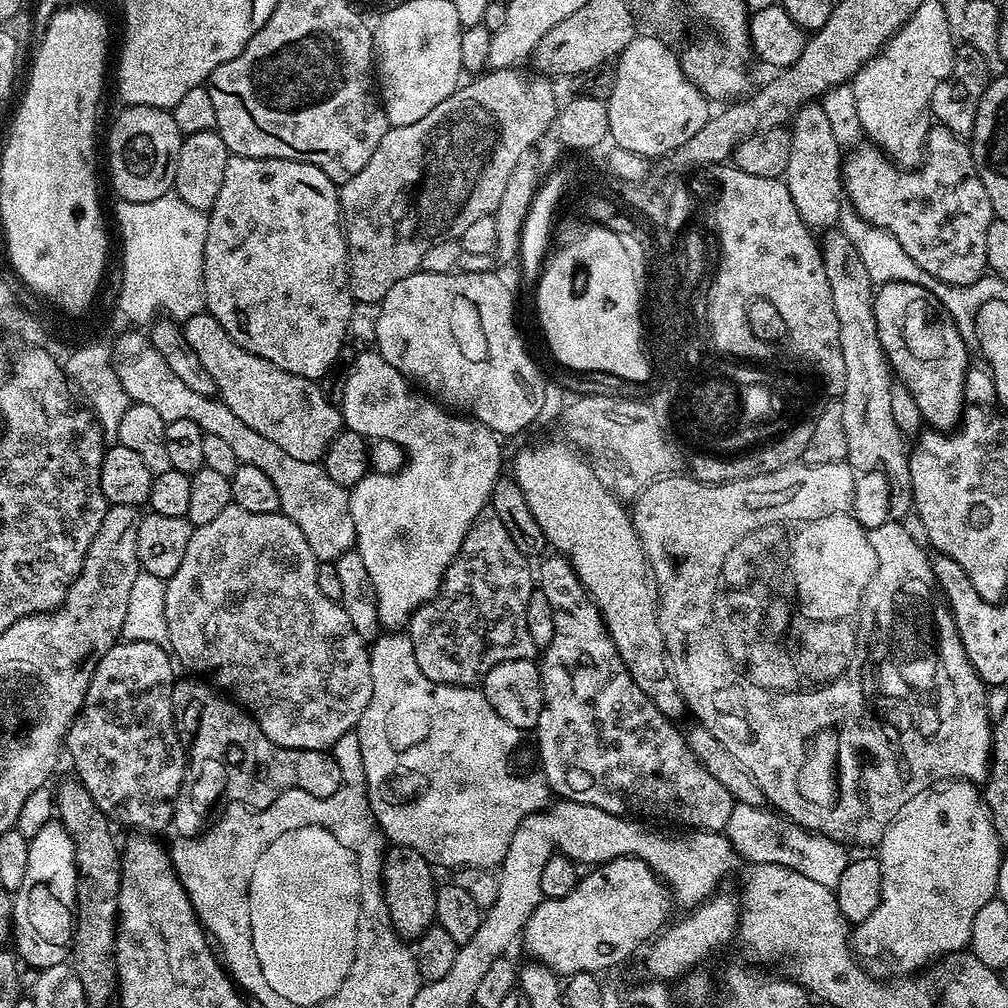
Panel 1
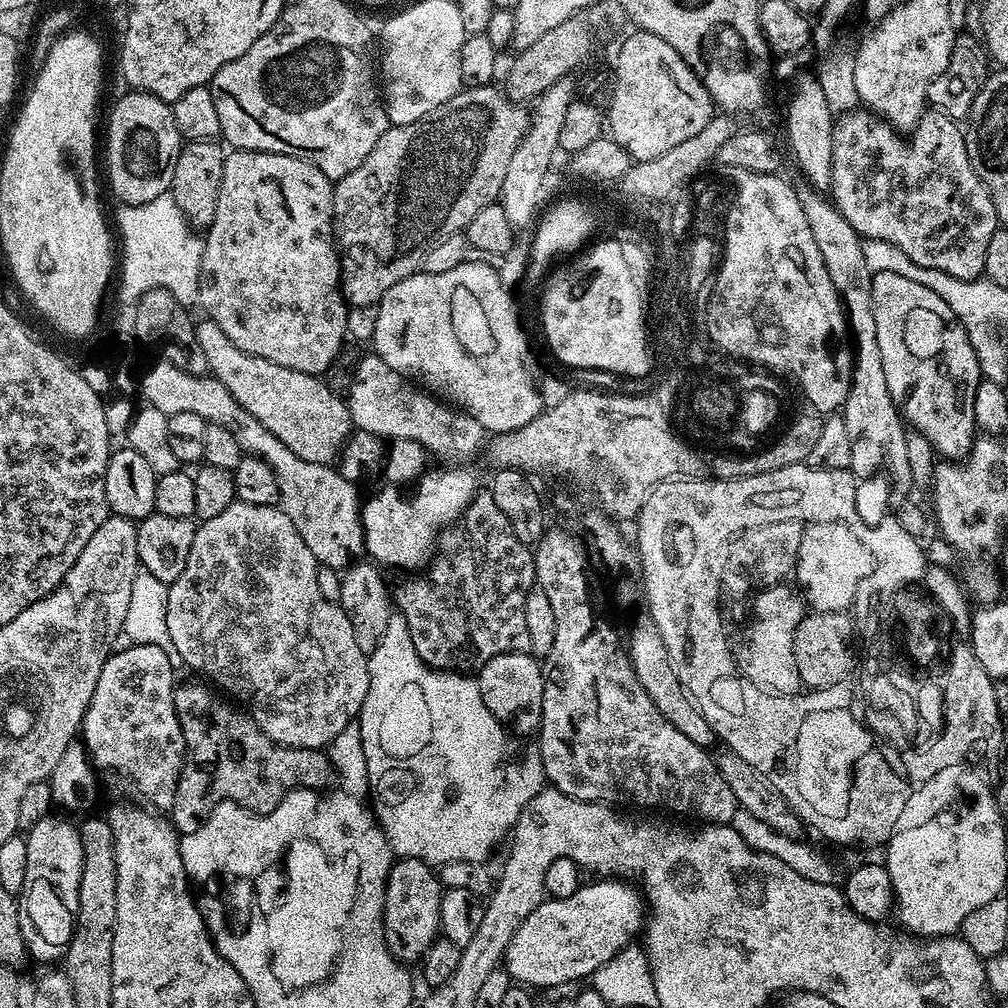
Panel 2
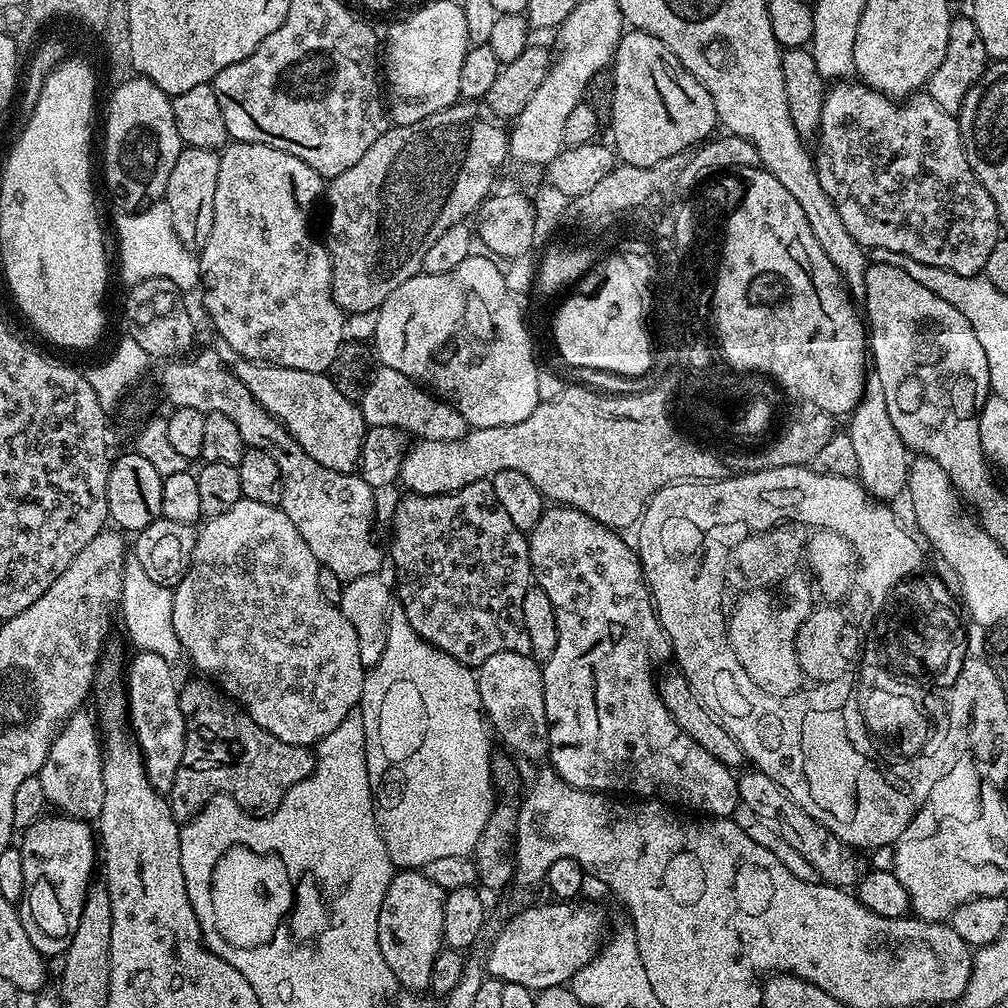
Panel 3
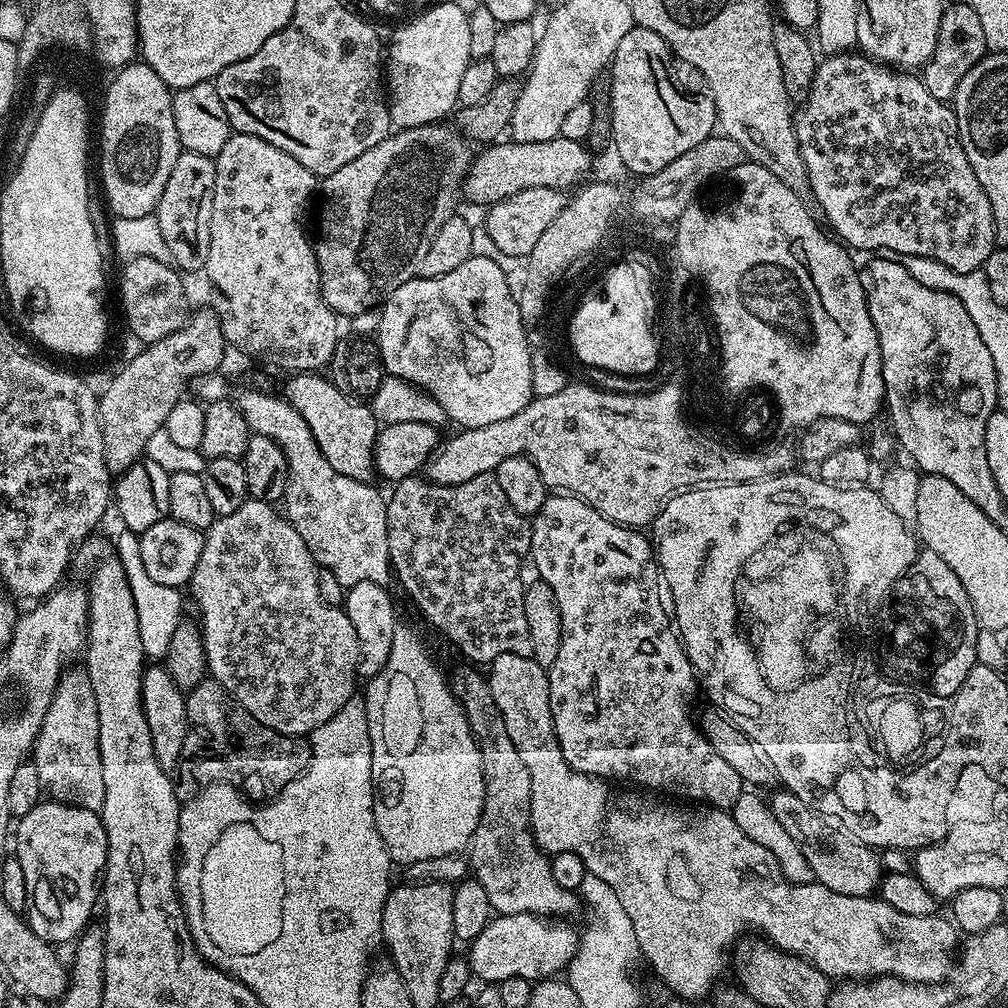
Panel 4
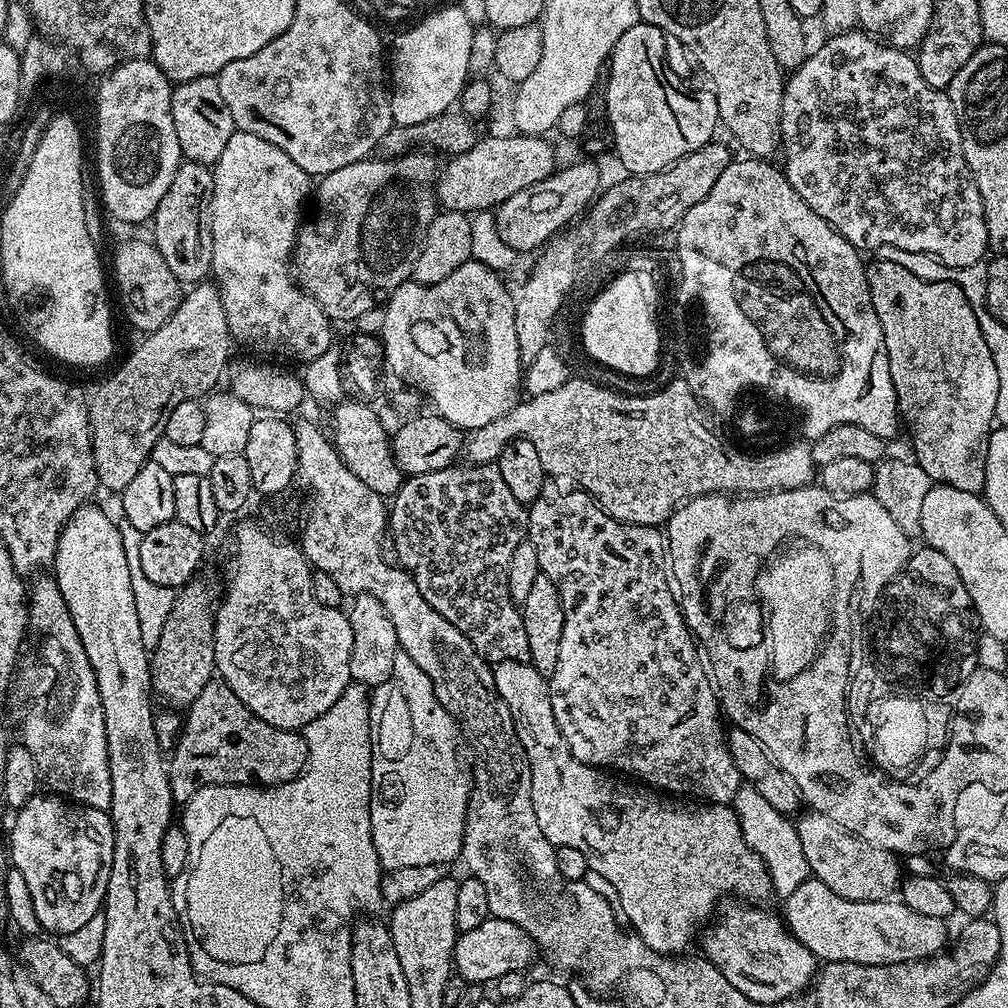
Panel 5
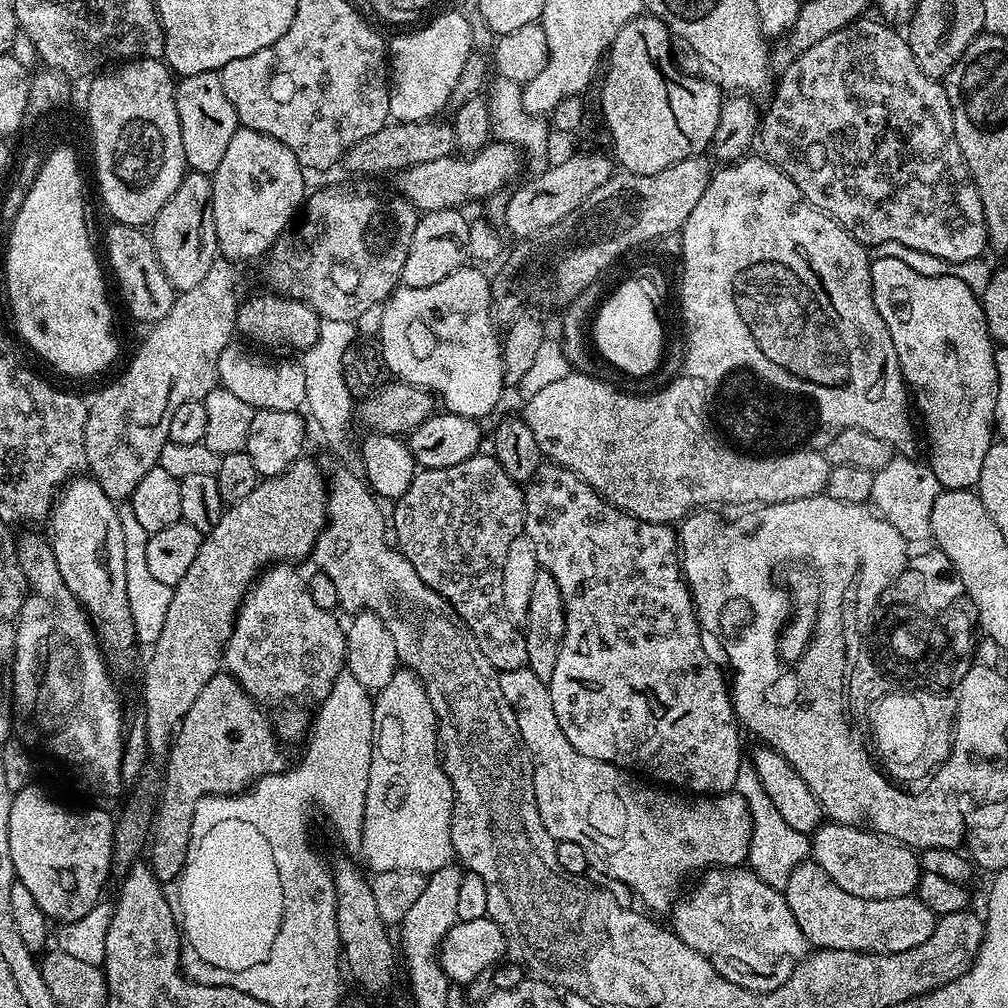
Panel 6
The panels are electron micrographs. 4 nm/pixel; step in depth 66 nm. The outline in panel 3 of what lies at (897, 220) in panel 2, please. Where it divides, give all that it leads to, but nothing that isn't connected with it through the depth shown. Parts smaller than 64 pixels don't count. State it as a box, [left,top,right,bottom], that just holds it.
[814,86,1002,275]

